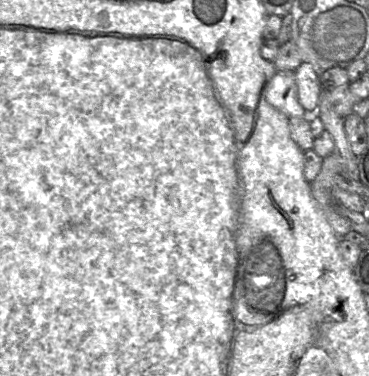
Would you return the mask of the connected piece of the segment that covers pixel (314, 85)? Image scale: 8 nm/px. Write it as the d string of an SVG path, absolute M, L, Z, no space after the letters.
M301 63L294 71L299 104L308 113L315 115L319 106L321 85L318 74L309 63Z

